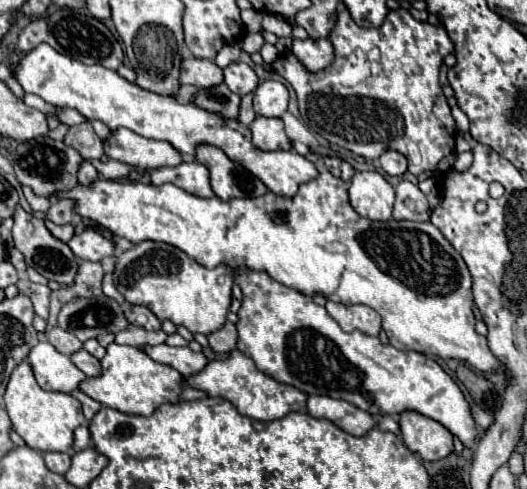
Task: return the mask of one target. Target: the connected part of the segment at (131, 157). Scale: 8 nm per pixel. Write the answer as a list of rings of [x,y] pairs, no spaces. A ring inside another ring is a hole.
[[[115,130],[113,136],[103,142],[105,154],[111,160],[119,160],[125,164],[137,166],[141,172],[161,168],[161,166],[177,166],[183,162],[183,156],[169,146],[169,142],[143,138],[133,134],[133,130]]]

